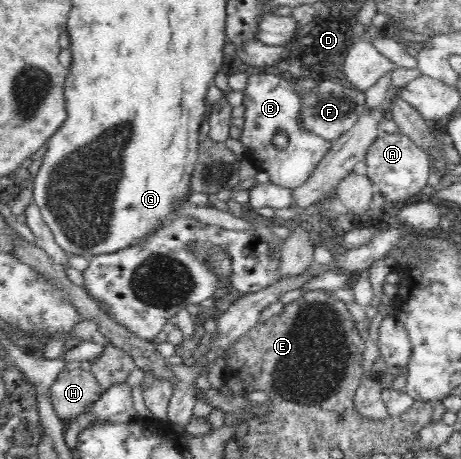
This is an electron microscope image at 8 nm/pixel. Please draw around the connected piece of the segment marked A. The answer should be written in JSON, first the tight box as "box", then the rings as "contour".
{"box":[367,131,431,202],"contour":[[[400,131],[393,134],[380,134],[373,141],[367,153],[367,175],[376,190],[380,192],[385,201],[396,202],[418,199],[418,195],[428,183],[431,163],[428,154],[420,146]]]}

